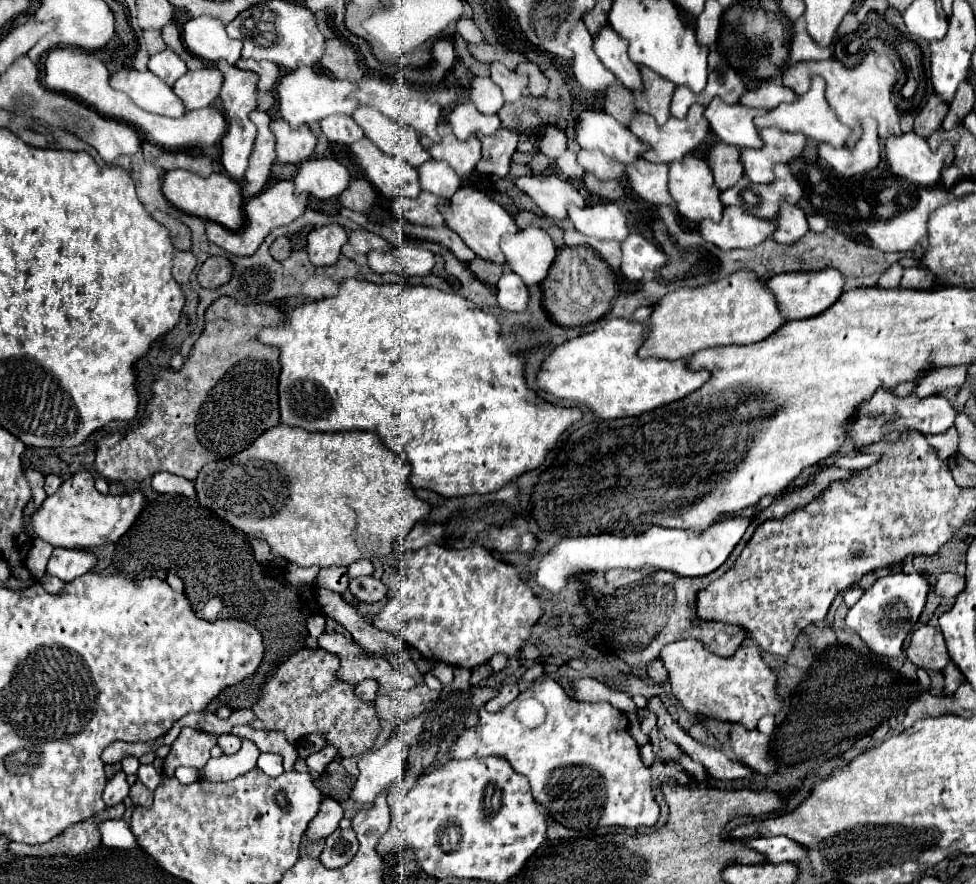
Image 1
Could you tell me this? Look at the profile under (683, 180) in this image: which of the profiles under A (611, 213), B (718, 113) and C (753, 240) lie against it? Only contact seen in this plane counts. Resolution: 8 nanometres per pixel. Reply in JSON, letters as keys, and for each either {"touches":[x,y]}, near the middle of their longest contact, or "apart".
{"A":"apart","B":"apart","C":{"touches":[714,220]}}

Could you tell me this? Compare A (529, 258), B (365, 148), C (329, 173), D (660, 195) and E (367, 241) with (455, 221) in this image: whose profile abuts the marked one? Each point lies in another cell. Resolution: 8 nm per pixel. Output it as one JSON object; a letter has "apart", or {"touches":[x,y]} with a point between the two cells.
{"A":{"touches":[500,240]},"B":"apart","C":"apart","D":"apart","E":"apart"}

